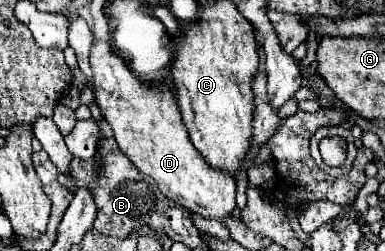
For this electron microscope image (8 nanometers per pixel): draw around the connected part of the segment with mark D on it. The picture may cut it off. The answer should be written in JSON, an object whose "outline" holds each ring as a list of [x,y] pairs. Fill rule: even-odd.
{"outline":[[[97,39],[91,47],[91,67],[95,79],[95,101],[111,125],[115,141],[133,165],[153,177],[165,197],[177,205],[183,205],[205,219],[221,221],[231,215],[235,209],[235,181],[231,181],[231,177],[223,177],[223,173],[215,169],[209,169],[203,157],[199,157],[199,151],[189,141],[189,133],[181,121],[173,93],[165,85],[155,87],[141,83],[113,47]]]}

